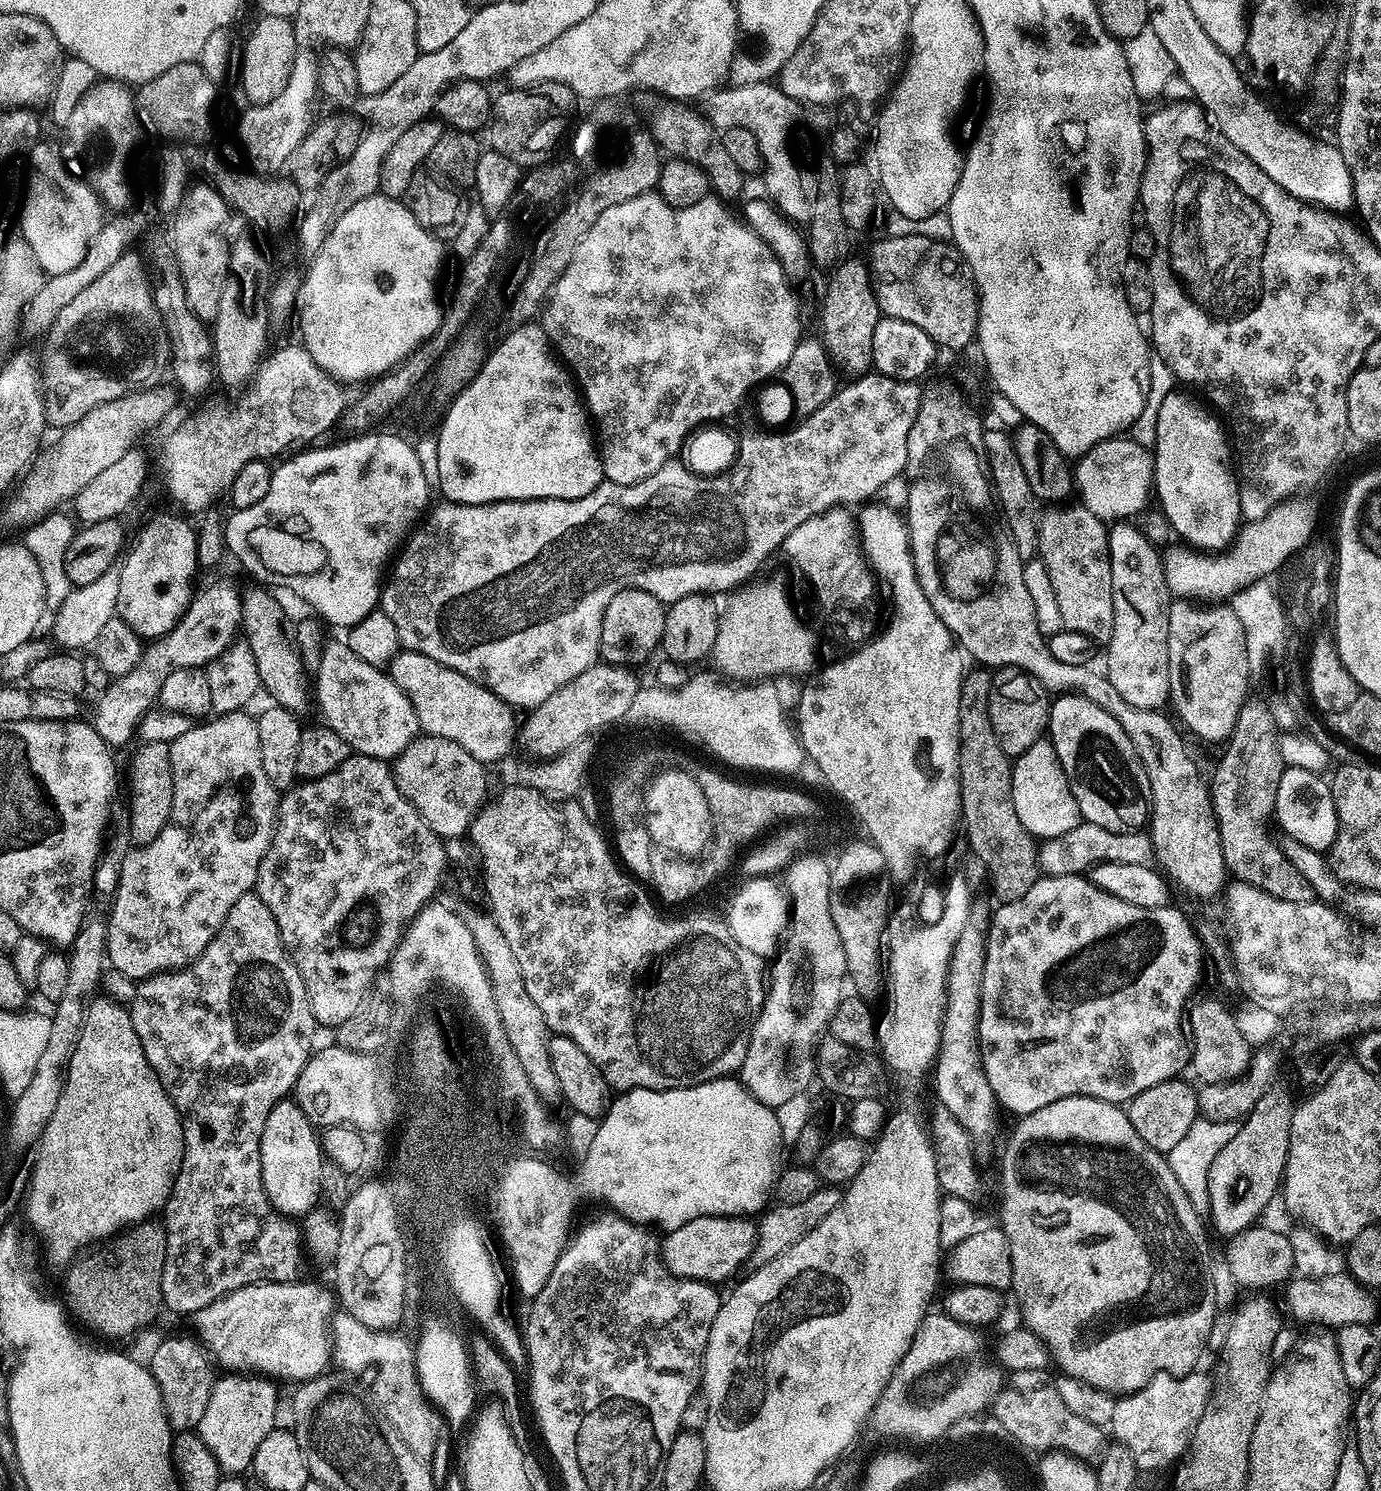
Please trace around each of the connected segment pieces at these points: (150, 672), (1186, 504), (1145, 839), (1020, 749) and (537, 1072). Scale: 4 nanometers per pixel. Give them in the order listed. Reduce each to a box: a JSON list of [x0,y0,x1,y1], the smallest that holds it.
[[92,580,241,748],[1154,392,1242,550],[1039,822,1153,876],[988,668,1050,758],[474,924,561,1106]]

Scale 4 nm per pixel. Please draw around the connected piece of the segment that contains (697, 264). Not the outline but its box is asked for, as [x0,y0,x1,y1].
[543,191,802,484]

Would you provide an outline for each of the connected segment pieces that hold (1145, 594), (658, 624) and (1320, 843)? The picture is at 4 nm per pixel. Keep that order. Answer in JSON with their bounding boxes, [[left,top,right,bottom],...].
[[1106,522,1174,710],[599,588,665,666],[1274,767,1336,853]]

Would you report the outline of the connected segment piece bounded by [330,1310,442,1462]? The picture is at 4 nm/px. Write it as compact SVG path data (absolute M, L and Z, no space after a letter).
M340 1310L330 1321L330 1348L334 1353L335 1363L337 1360L345 1368L345 1373L376 1368L376 1377L372 1380L373 1393L371 1392L375 1407L384 1411L383 1419L398 1433L401 1442L417 1458L428 1462L440 1444L442 1417L420 1385L413 1345L408 1345L402 1337L395 1336L396 1334L392 1330L367 1329L346 1311Z

